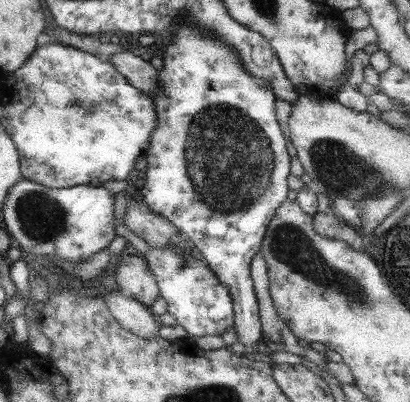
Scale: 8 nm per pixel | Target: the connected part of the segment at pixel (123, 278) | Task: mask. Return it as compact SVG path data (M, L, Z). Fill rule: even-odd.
M128 249L122 253L122 259L116 267L114 281L117 286L128 291L130 297L146 307L154 304L160 295L158 286L141 255Z

